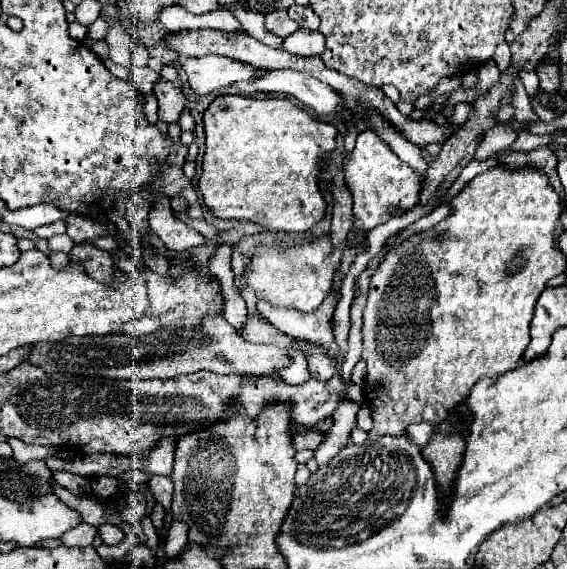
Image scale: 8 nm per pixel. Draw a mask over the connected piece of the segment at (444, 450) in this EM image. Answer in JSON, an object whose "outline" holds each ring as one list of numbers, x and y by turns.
{"outline":[[434,435,432,443,424,449,424,457,432,463,442,495,446,495,452,487,452,479,454,479,452,475,456,473,462,461,462,453,464,453,464,441,460,435,452,435,452,437]]}

